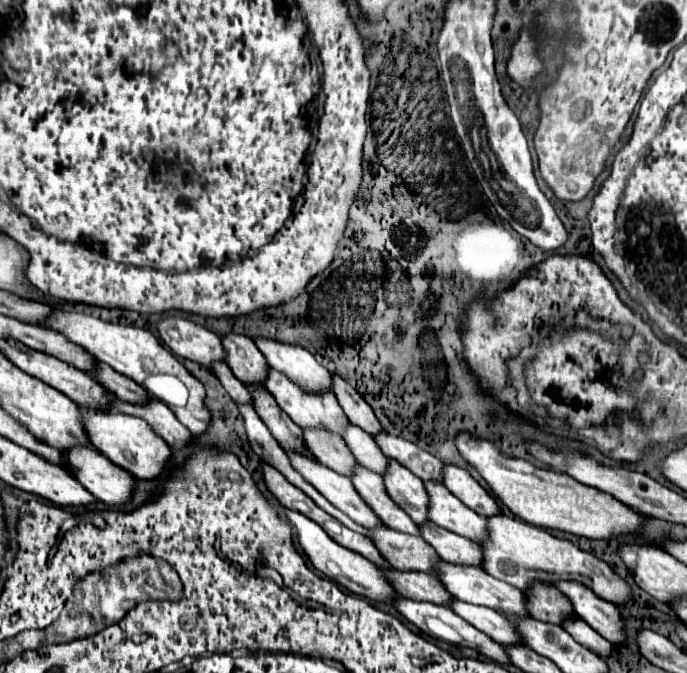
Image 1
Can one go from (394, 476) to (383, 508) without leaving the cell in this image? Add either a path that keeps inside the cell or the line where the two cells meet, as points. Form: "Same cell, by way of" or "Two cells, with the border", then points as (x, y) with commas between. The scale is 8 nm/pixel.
Two cells, with the border (382, 474), (382, 480), (390, 500), (393, 500), (398, 505), (398, 508), (403, 509), (418, 524)

